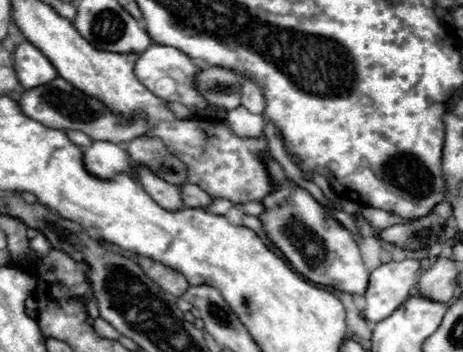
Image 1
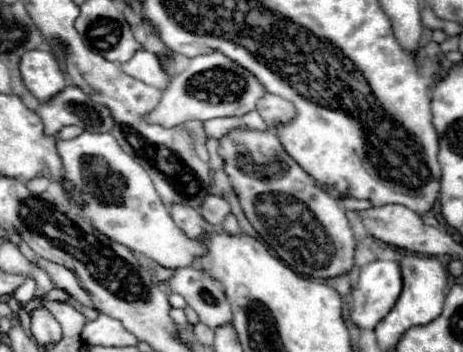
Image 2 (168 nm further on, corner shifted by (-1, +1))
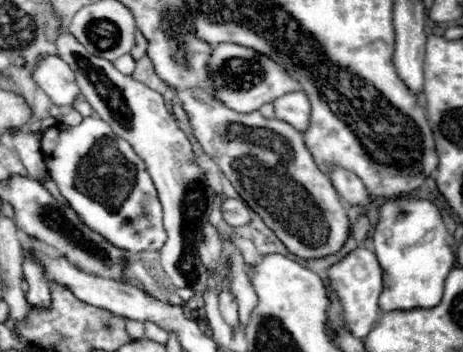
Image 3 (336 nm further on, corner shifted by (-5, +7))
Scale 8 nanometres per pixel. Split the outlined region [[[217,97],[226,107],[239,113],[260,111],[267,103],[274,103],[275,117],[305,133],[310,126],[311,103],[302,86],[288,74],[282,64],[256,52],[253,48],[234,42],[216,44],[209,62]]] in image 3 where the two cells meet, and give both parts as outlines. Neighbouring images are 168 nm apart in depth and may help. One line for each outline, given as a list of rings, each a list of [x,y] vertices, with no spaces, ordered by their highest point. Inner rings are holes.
[[[234,42],[216,44],[208,66],[218,99],[226,104],[226,107],[239,113],[260,111],[264,104],[274,103],[274,100],[285,94],[302,91],[301,84],[286,72],[282,64],[254,51],[253,48]]]
[[[303,91],[290,92],[274,100],[275,117],[305,133],[310,126],[311,103]]]

